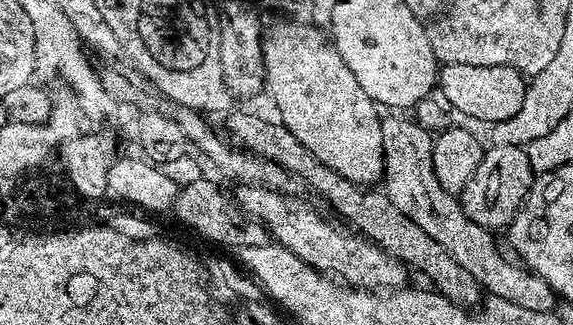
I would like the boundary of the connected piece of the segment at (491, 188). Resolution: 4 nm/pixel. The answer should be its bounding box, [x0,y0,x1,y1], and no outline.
[459,144,535,231]

